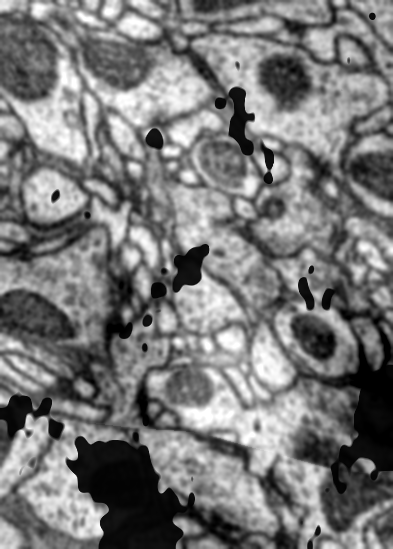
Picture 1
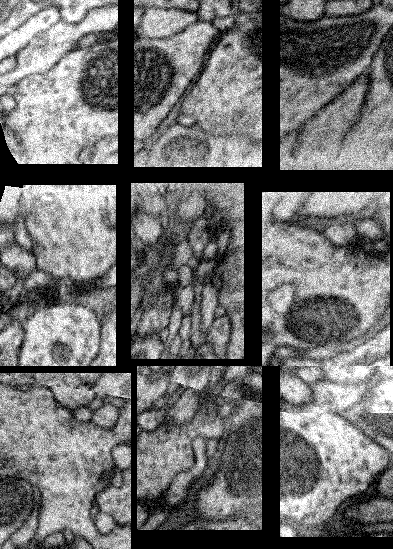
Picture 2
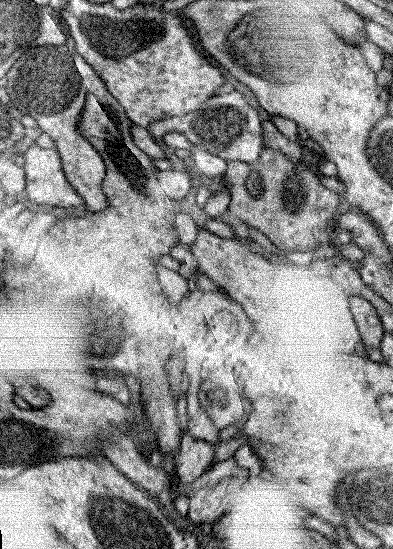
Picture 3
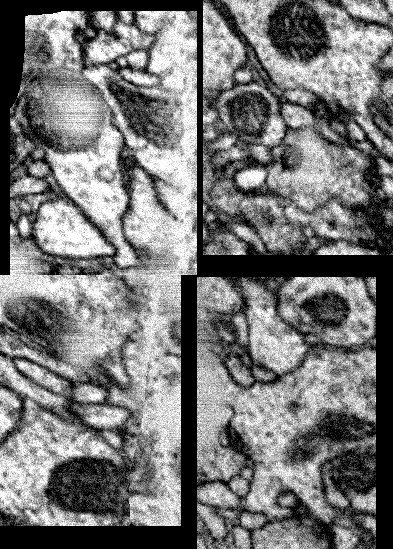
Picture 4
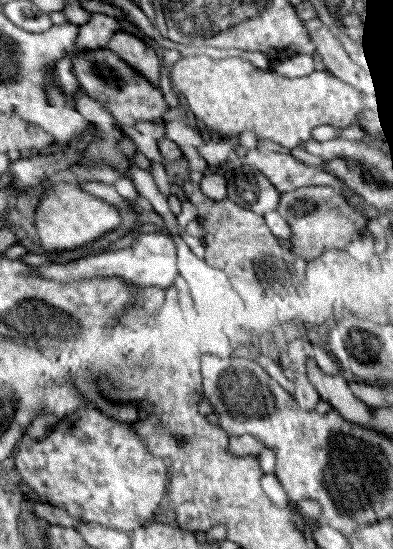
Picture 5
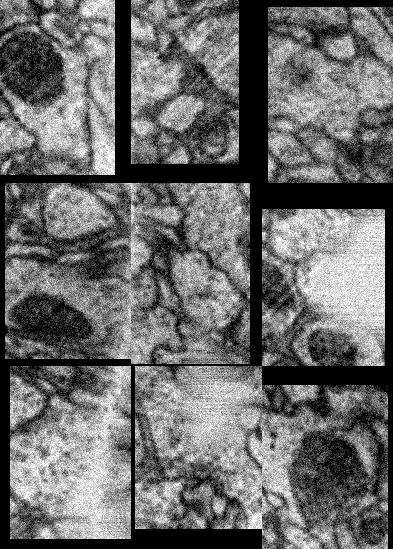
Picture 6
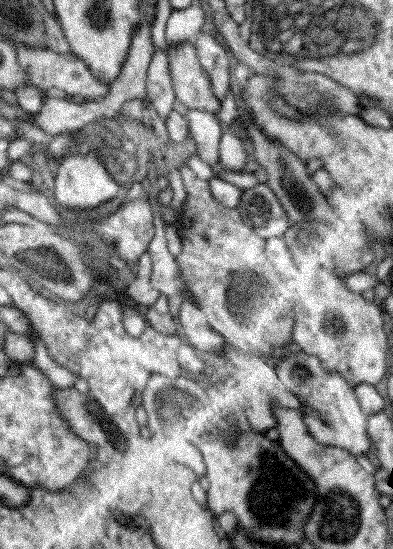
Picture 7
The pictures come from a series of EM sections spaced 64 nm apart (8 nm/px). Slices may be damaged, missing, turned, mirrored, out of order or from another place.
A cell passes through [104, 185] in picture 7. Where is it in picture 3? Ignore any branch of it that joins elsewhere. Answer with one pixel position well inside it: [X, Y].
[45, 181]

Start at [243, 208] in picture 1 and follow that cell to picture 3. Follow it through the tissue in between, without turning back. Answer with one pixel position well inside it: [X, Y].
[209, 165]

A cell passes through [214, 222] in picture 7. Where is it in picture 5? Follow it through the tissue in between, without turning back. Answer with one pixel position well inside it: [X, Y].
[270, 279]

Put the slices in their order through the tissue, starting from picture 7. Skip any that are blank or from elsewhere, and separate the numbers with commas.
7, 5, 6, 1, 4, 2, 3

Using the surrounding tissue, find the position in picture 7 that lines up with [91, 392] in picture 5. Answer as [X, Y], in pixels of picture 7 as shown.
[39, 347]

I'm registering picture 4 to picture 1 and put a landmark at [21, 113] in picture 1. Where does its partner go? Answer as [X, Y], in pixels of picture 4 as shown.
[52, 159]

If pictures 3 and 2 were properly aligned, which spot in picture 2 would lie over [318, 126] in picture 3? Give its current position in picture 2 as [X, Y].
[68, 145]

